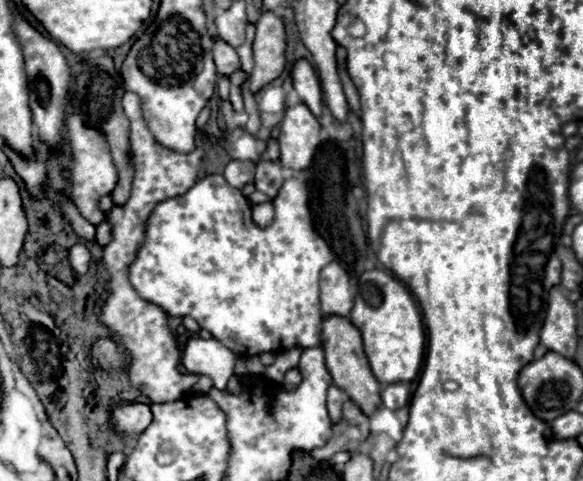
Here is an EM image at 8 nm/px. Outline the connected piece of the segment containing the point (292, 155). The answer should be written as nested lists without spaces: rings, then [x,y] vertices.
[[[304,103],[286,109],[280,125],[280,163],[292,169],[306,169],[320,143],[320,123]]]

